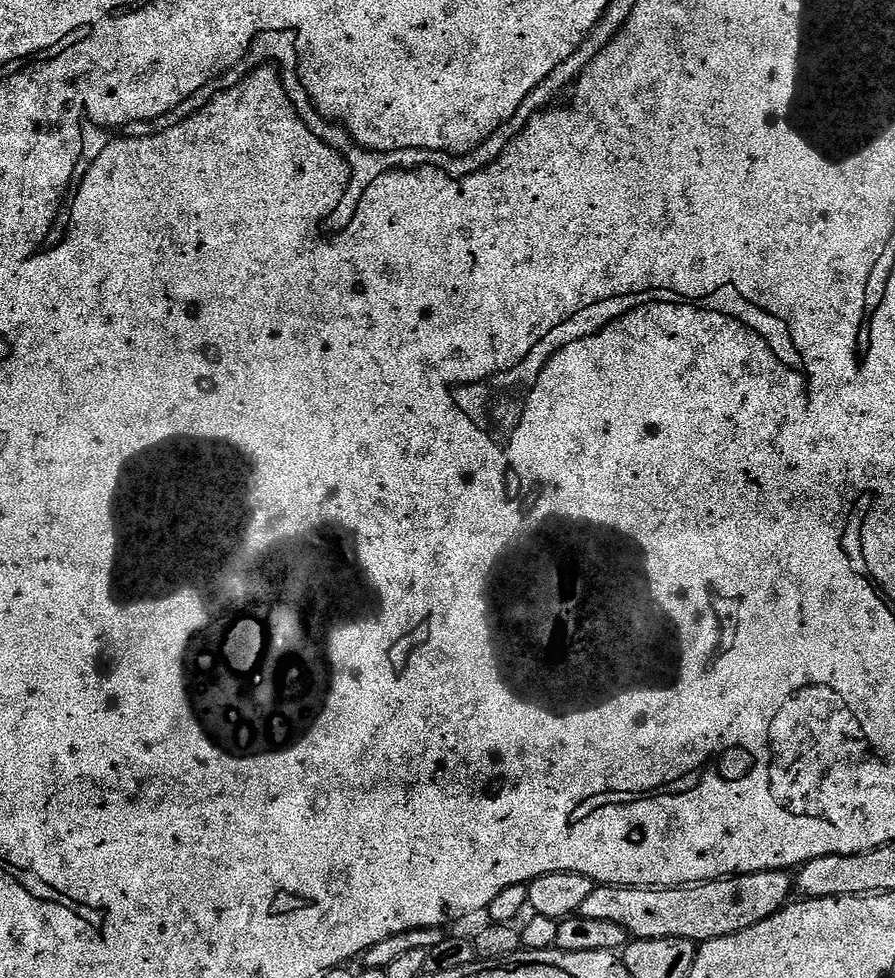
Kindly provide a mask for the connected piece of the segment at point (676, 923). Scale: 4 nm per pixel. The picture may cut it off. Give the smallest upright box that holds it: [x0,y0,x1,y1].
[578,870,794,942]

